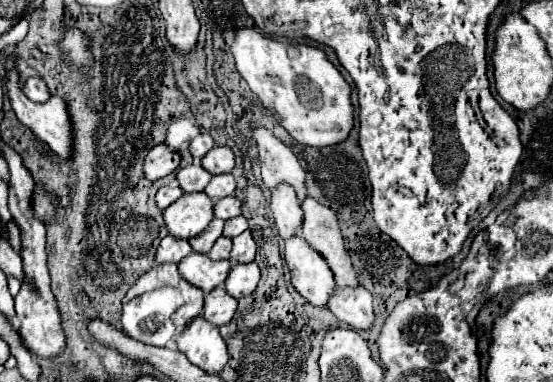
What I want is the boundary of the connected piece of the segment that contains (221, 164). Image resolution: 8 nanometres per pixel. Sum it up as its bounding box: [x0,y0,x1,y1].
[202,147,234,175]

